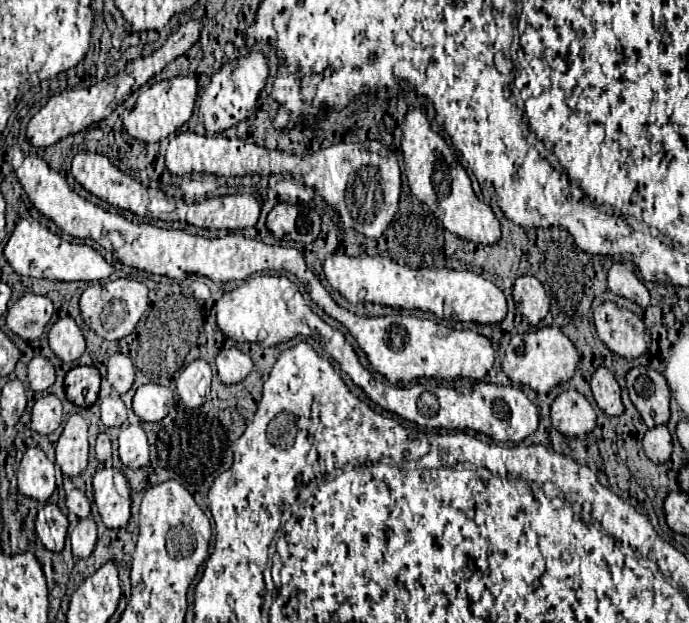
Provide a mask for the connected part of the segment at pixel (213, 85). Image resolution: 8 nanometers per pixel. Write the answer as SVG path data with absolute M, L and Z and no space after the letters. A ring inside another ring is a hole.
M262 51L248 53L246 63L244 63L244 59L238 59L238 61L232 61L228 65L224 65L212 77L210 85L204 89L202 99L200 99L198 113L202 117L204 129L208 133L220 133L220 131L228 129L228 121L246 119L257 105L258 95L266 85L266 77L268 77L268 61L266 61ZM260 81L262 81L262 89L260 89Z

